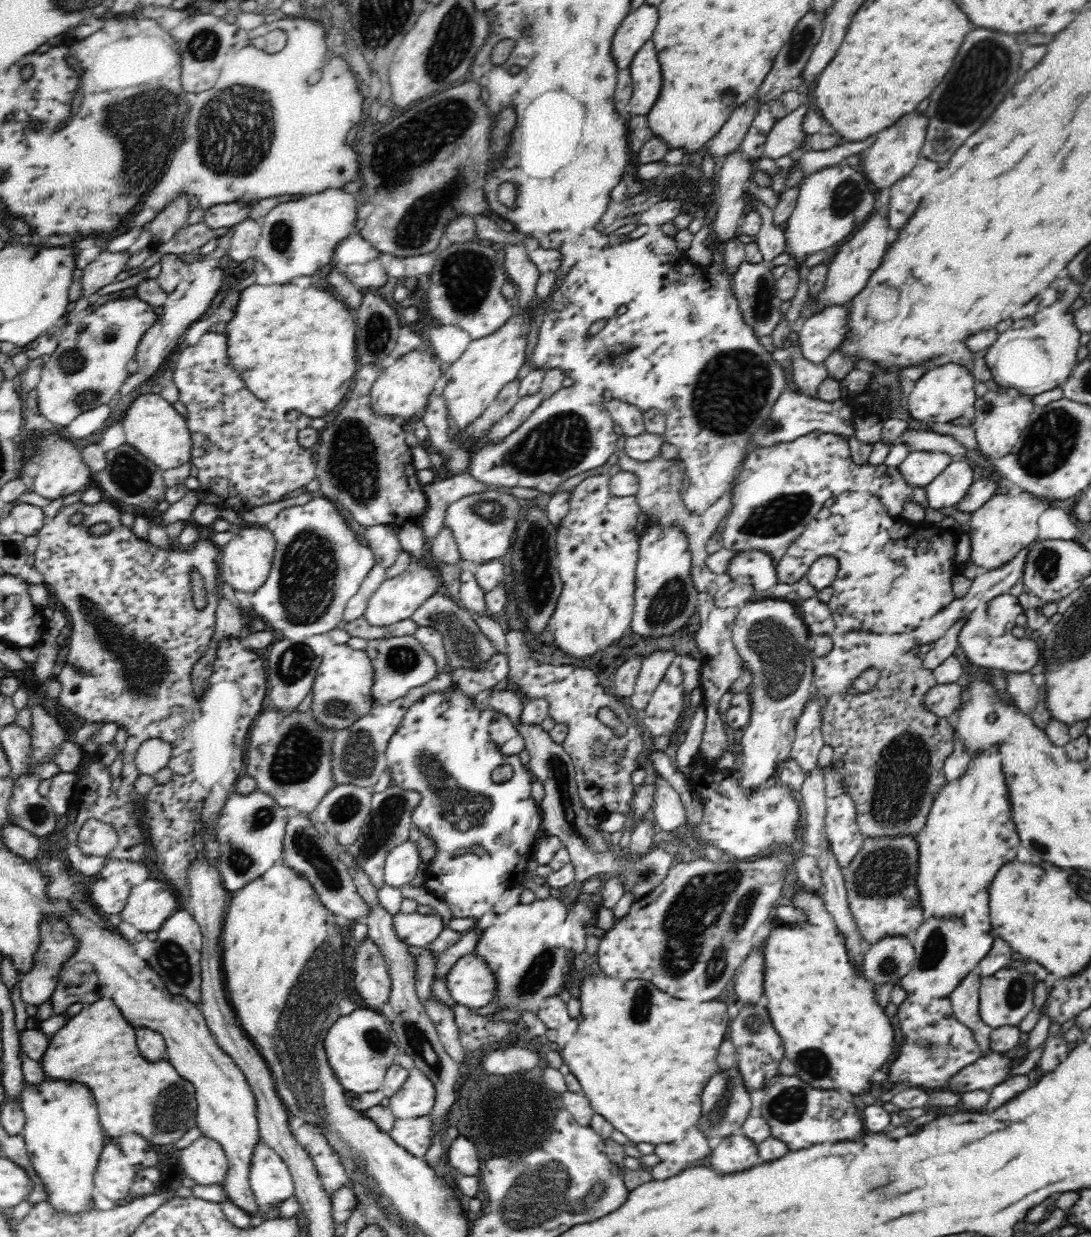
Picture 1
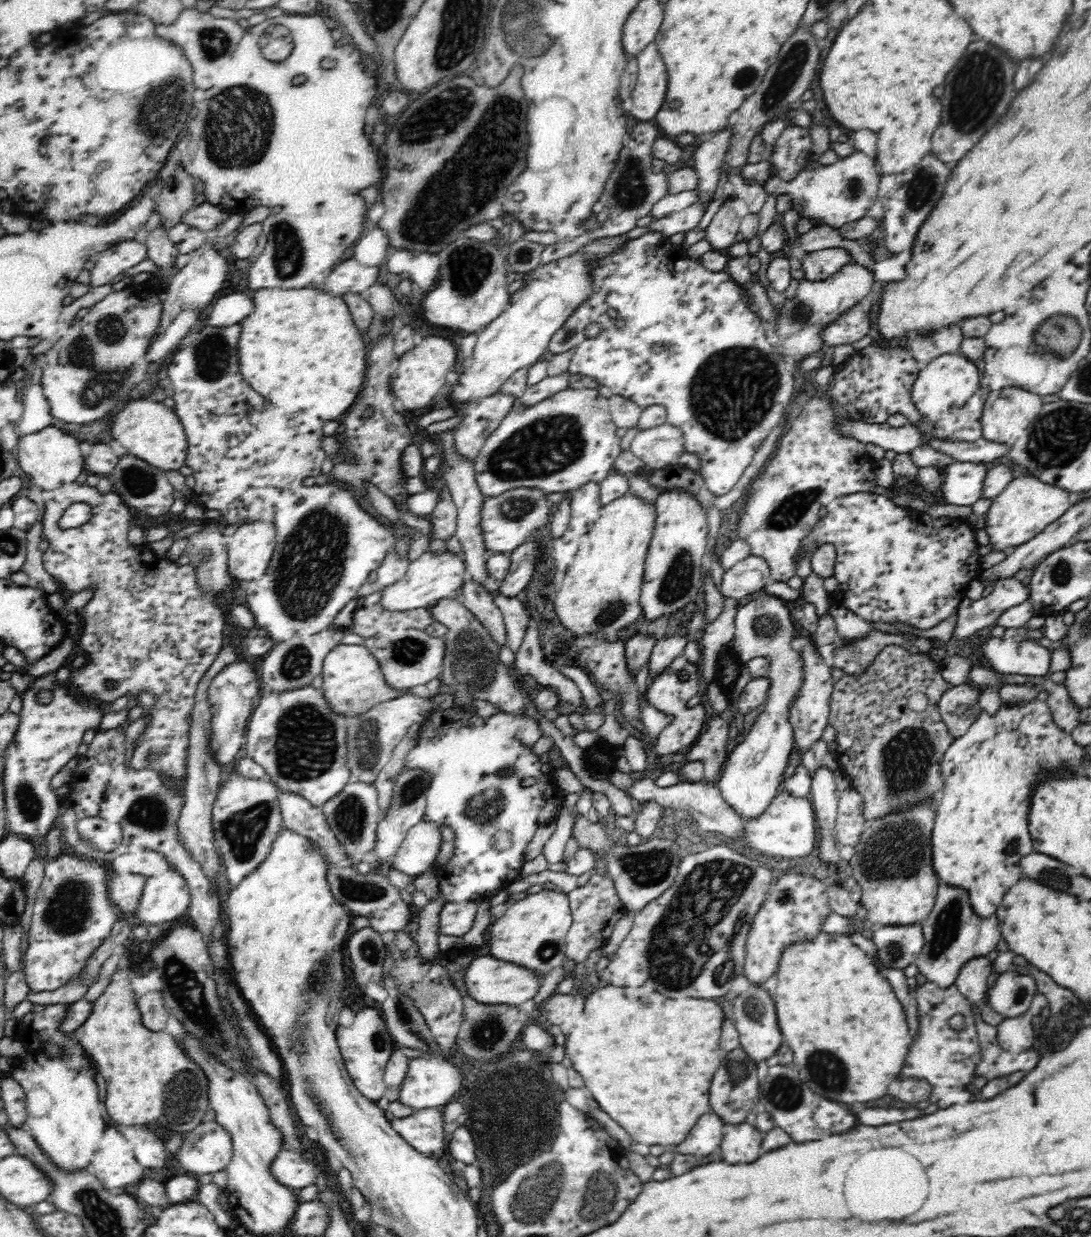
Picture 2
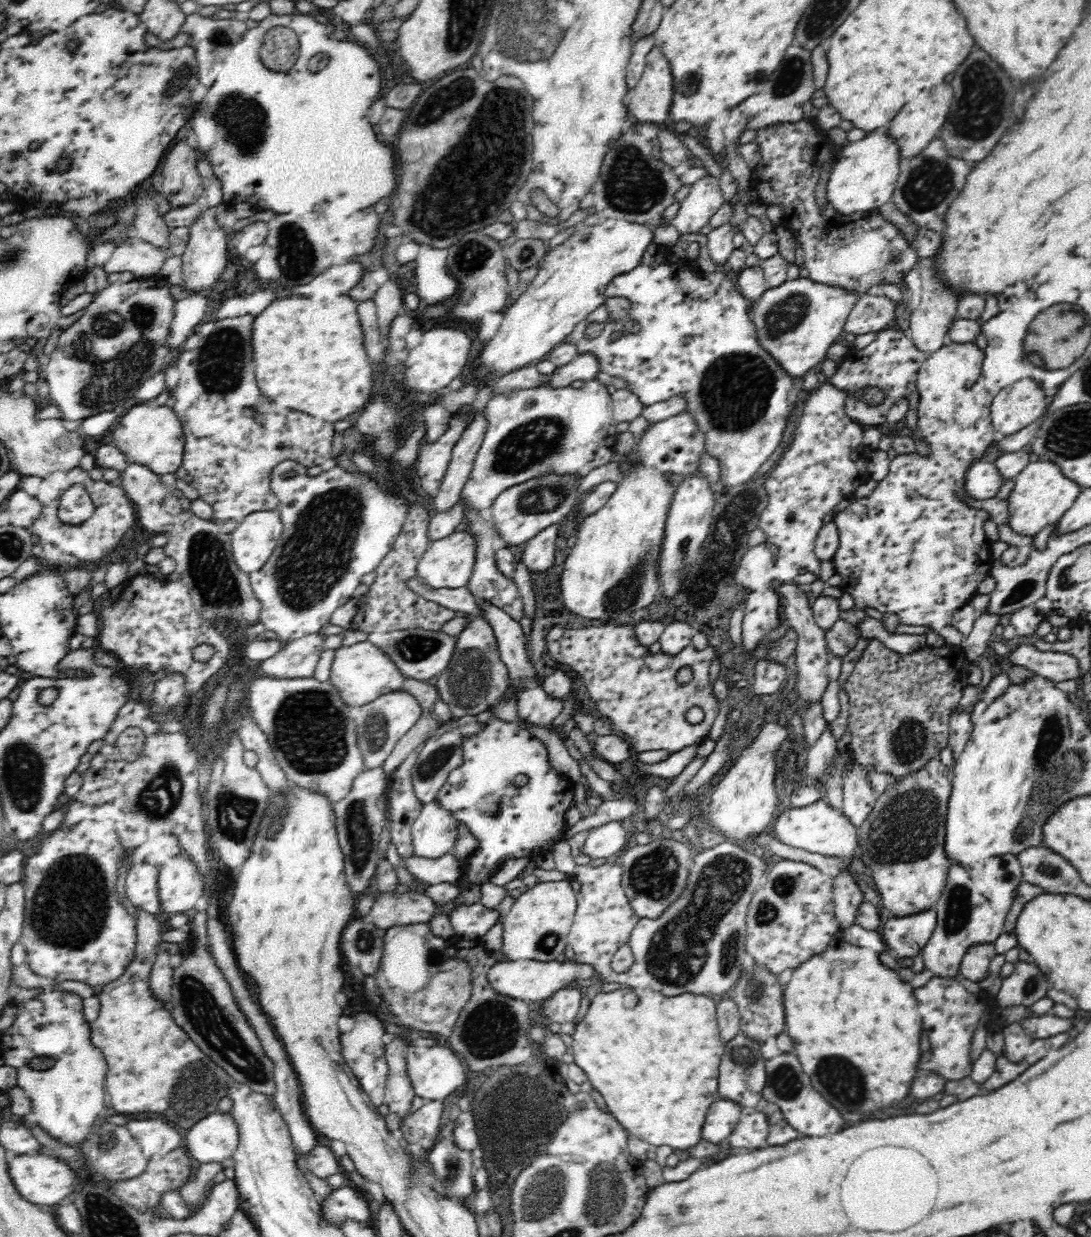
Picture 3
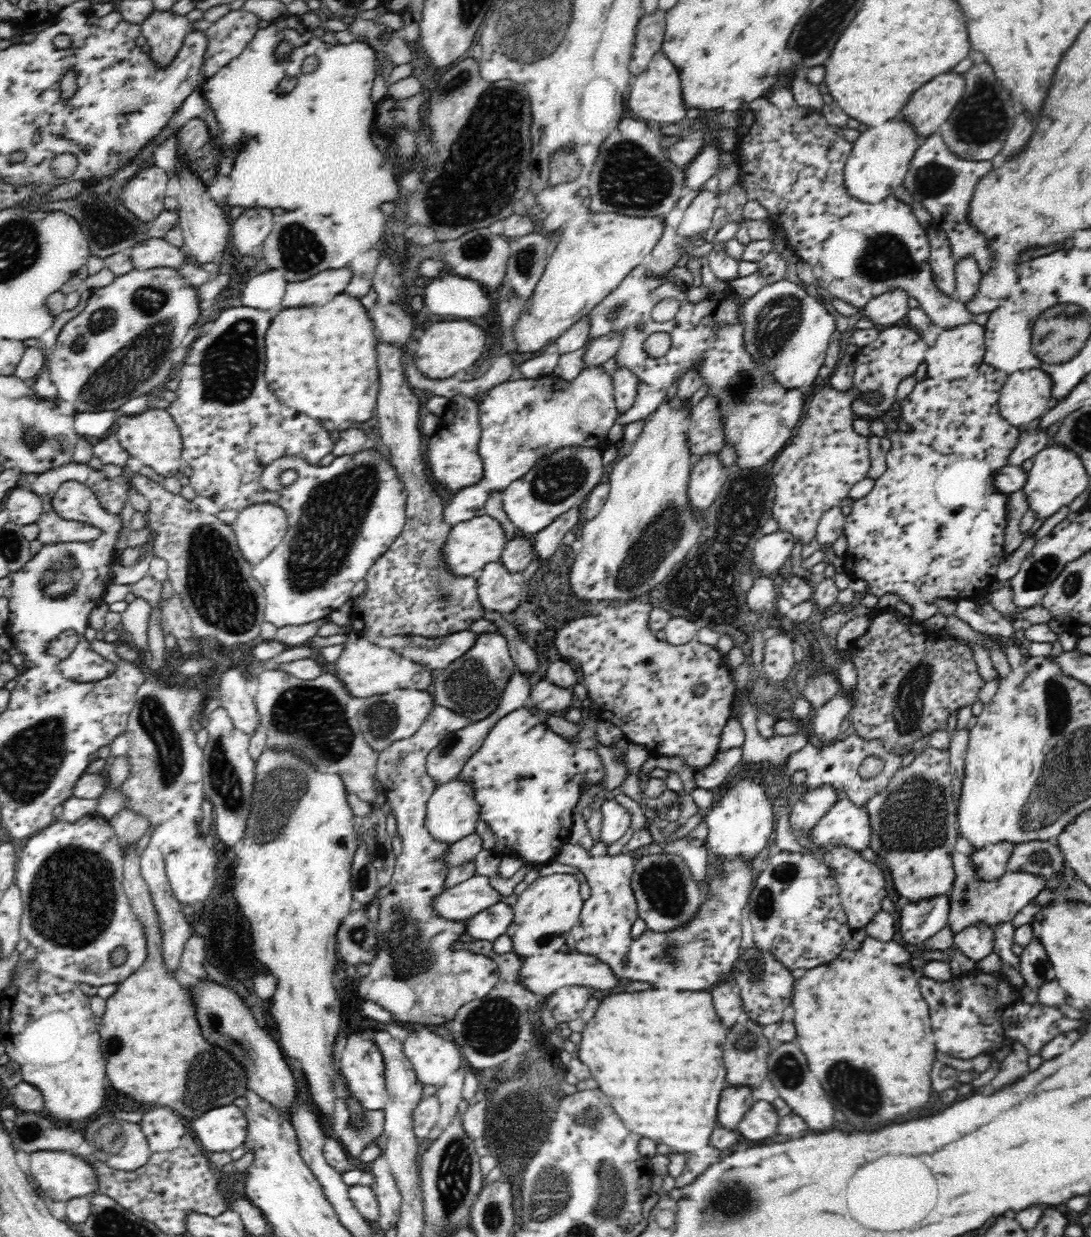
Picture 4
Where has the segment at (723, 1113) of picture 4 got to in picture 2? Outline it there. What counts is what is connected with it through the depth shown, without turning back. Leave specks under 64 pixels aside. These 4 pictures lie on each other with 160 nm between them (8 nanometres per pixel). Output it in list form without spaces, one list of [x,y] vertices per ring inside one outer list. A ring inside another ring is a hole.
[[[716,1114],[700,1116],[698,1124],[690,1130],[684,1142],[676,1146],[676,1152],[698,1158],[718,1150],[722,1140],[722,1119]]]

